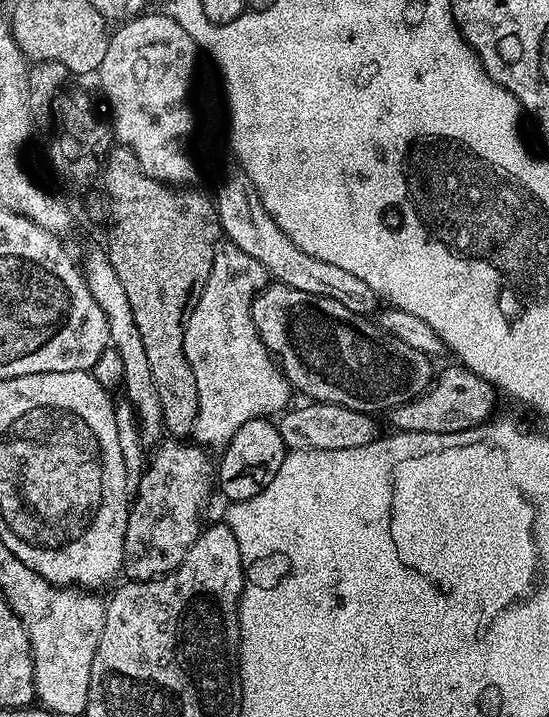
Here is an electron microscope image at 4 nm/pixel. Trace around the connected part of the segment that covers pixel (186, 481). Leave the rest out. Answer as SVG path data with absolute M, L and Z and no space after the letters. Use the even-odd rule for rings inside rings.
M164 438L151 449L128 510L122 569L128 580L157 580L174 571L200 537L204 507L212 492L214 496L214 460L207 455L201 445L184 438Z

